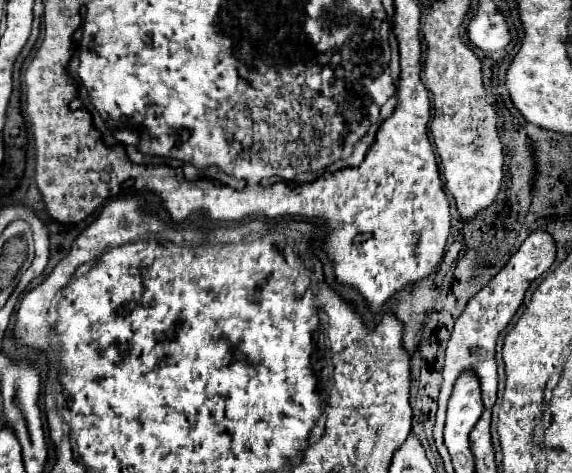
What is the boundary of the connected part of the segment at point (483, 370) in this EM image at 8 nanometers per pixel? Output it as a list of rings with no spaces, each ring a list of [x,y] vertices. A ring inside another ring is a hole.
[[[533,232],[521,248],[509,258],[509,262],[503,266],[503,270],[485,286],[481,288],[465,306],[463,314],[457,318],[451,338],[447,342],[445,350],[445,366],[443,366],[443,384],[439,392],[439,410],[441,414],[441,402],[449,400],[451,388],[453,388],[453,370],[467,372],[471,370],[481,384],[481,398],[483,398],[483,416],[473,428],[473,438],[471,438],[471,450],[493,450],[491,446],[491,434],[489,434],[489,424],[491,424],[491,408],[495,404],[495,394],[497,394],[497,366],[495,366],[495,342],[501,330],[511,322],[515,312],[519,310],[525,290],[529,288],[531,280],[539,278],[543,272],[549,270],[549,266],[555,262],[555,242],[551,234],[547,232]]]

